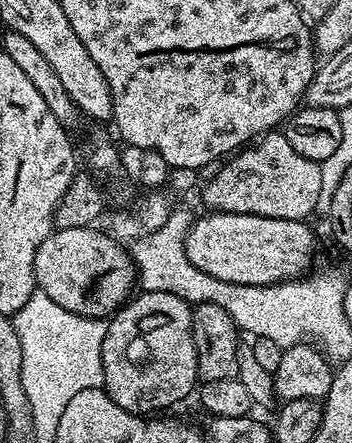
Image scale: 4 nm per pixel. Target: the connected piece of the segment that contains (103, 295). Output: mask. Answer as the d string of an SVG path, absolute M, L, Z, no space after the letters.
M87 226L52 231L34 256L34 277L38 290L67 311L102 320L130 298L137 274L130 252L106 230L98 229Z

